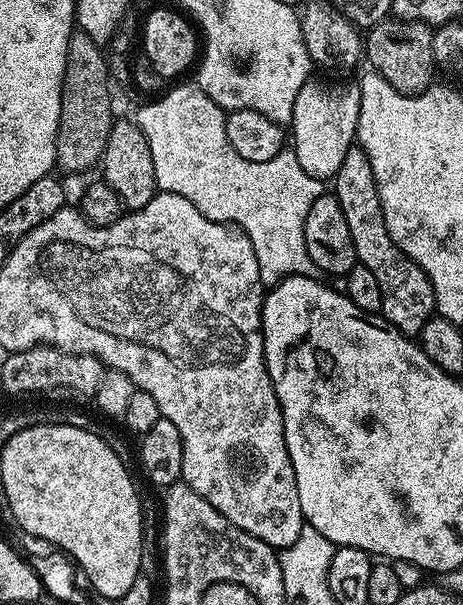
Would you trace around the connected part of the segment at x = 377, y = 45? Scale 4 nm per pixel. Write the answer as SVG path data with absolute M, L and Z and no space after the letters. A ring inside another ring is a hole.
M388 17L370 28L365 35L365 59L371 62L370 70L385 77L393 89L402 95L418 95L432 86L437 69L433 53L432 28L420 19Z

